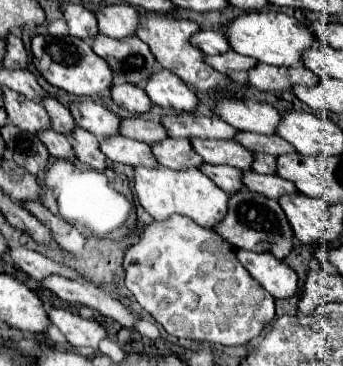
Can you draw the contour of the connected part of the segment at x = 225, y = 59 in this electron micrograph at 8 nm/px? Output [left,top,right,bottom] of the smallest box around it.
[206,50,256,74]

